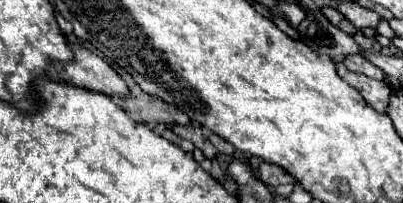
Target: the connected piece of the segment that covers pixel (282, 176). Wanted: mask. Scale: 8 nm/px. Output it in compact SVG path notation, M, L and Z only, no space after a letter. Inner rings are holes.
M261 163L261 165L259 165L259 177L261 177L265 183L273 185L273 187L277 187L277 185L281 185L281 183L291 183L291 185L295 185L295 179L291 179L291 175L287 175L287 171L283 171L283 167L279 167L279 165L275 165L275 163Z

